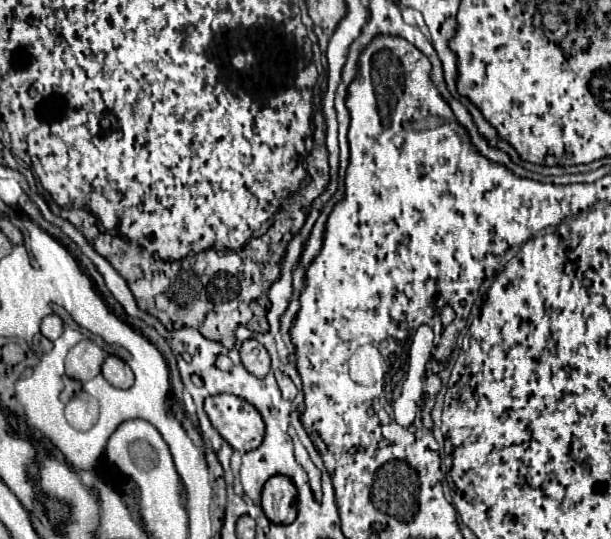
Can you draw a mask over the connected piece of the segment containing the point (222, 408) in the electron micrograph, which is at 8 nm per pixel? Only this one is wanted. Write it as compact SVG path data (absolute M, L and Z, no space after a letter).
M212 395L204 409L216 431L240 453L256 449L264 439L264 421L254 405L236 395Z

